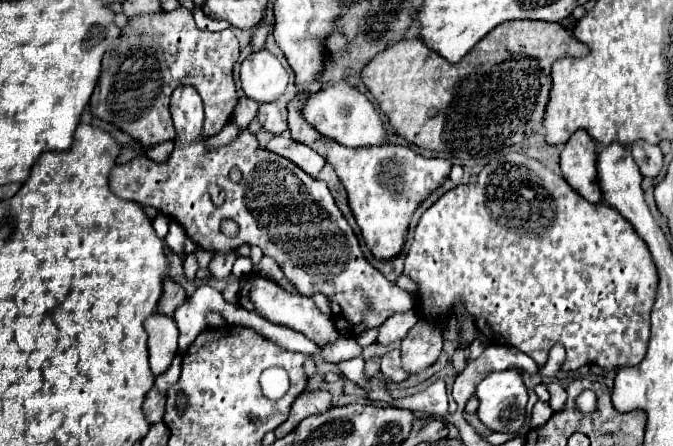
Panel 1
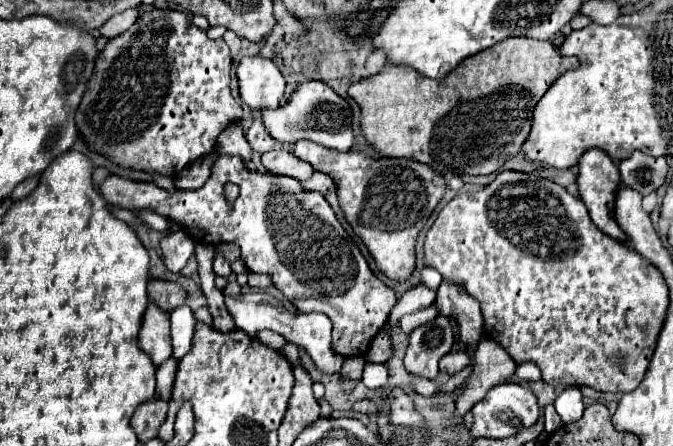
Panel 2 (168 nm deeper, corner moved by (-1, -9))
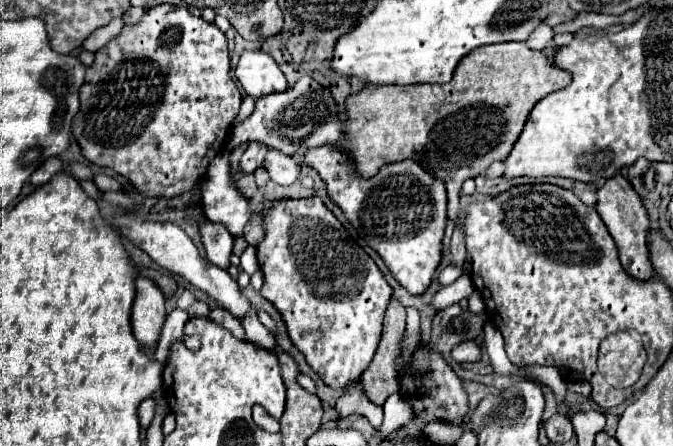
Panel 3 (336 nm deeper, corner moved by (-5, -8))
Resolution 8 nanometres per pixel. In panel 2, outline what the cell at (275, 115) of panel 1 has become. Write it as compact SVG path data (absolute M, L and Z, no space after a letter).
M255 117L253 125L249 127L249 131L247 131L245 137L247 137L247 141L249 141L249 145L251 145L251 149L253 149L255 153L267 153L267 151L271 151L271 149L279 149L279 147L281 147L281 145L265 131L261 117Z

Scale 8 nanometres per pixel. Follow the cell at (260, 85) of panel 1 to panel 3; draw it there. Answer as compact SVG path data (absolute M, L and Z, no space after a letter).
M243 52L239 64L235 68L235 76L243 90L253 98L259 100L261 96L273 92L285 92L287 80L279 70L277 62L265 52Z

